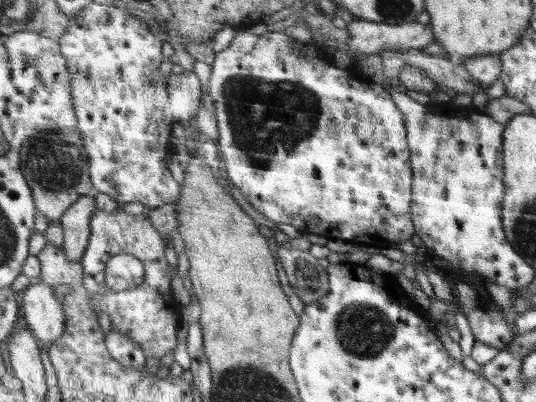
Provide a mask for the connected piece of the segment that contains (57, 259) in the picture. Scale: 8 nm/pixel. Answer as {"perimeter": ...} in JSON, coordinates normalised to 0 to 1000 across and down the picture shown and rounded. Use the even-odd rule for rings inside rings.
{"perimeter":[[[88,607],[71,637],[78,649],[76,697],[88,709],[131,709],[134,721],[157,716],[157,662],[153,652],[129,649],[119,612]]]}

